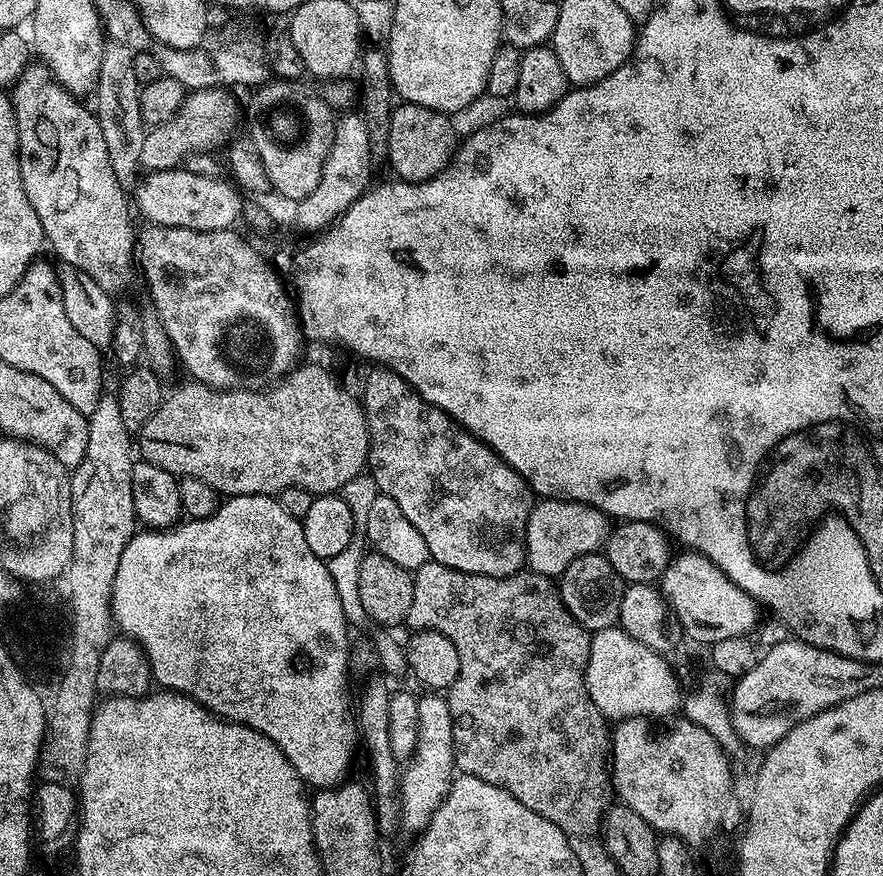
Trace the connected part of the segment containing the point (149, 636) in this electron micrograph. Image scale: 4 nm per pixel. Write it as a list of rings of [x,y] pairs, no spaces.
[[[230,496],[217,507],[216,513],[202,520],[185,519],[171,530],[144,530],[132,537],[122,550],[122,562],[118,562],[118,574],[114,574],[112,587],[112,618],[117,629],[131,638],[148,655],[152,667],[153,681],[161,689],[179,692],[198,701],[203,708],[234,724],[244,724],[258,730],[298,770],[305,785],[316,790],[327,790],[345,783],[349,779],[352,759],[358,752],[358,729],[354,715],[354,696],[348,693],[348,634],[350,627],[343,616],[341,599],[335,589],[326,561],[318,558],[306,543],[304,525],[298,518],[290,518],[282,510],[275,496]]]

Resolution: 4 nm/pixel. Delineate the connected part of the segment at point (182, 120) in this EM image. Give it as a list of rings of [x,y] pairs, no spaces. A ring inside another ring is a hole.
[[[227,87],[197,88],[184,97],[174,118],[165,124],[149,127],[145,134],[140,164],[145,169],[161,172],[183,165],[189,156],[212,154],[233,139],[236,128],[236,100]]]

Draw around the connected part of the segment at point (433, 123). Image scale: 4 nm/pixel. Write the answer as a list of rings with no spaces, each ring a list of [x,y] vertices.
[[[400,102],[392,109],[390,118],[390,138],[387,163],[397,172],[401,181],[409,184],[423,184],[440,175],[448,165],[457,147],[458,136],[443,112],[435,112],[426,106]]]

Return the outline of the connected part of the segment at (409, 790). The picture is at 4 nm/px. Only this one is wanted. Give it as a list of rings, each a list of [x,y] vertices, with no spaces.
[[[424,694],[416,701],[418,706],[418,738],[411,758],[403,765],[398,789],[398,820],[413,834],[424,831],[432,815],[444,801],[457,771],[454,750],[454,730],[447,699],[440,694]]]

